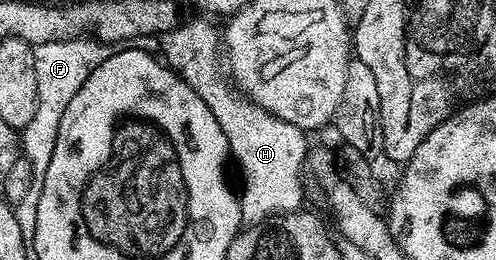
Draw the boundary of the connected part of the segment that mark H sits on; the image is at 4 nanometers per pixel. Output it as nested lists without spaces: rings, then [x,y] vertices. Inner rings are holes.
[[[183,20],[175,29],[161,34],[162,53],[165,64],[174,72],[179,73],[208,103],[208,111],[216,115],[216,123],[220,123],[220,131],[224,131],[224,139],[228,139],[231,158],[238,160],[238,169],[242,172],[242,189],[240,185],[240,200],[242,203],[242,220],[247,226],[261,226],[263,221],[279,213],[292,213],[303,208],[302,205],[302,177],[306,164],[308,144],[307,134],[300,127],[280,119],[251,101],[241,89],[232,84],[227,70],[224,68],[224,41],[220,36],[220,29],[209,25],[206,21]]]

